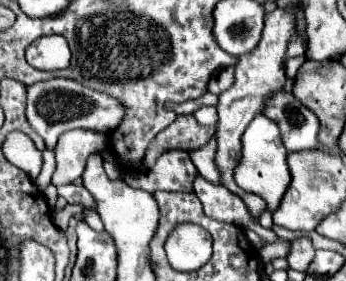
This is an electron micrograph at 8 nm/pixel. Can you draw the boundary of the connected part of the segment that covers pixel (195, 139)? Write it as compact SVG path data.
M193 115L177 117L169 127L159 131L155 139L149 143L149 149L143 159L145 171L149 171L157 161L157 157L167 149L185 149L185 151L201 149L211 139L213 133L215 133L215 127L199 125Z

